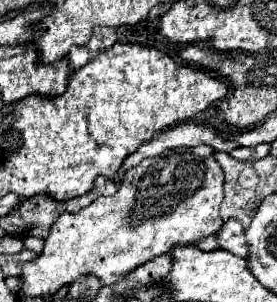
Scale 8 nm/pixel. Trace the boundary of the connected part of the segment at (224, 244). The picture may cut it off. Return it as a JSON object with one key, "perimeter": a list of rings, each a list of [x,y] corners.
{"perimeter":[[[228,219],[222,225],[222,229],[216,233],[216,237],[218,237],[220,249],[228,249],[230,253],[246,257],[248,245],[246,245],[246,237],[244,237],[244,227],[238,219]]]}

